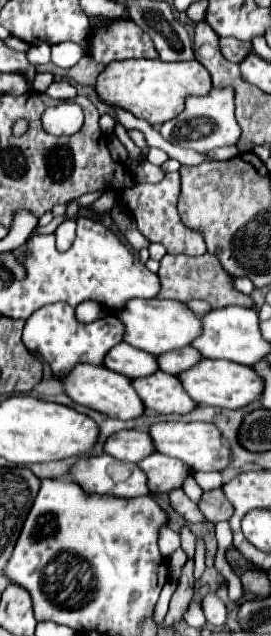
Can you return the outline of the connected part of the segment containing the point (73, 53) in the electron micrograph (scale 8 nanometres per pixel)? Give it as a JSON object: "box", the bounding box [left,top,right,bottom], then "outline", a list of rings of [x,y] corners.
{"box":[52,43,82,67],"outline":[[[58,43],[52,47],[52,63],[56,63],[58,67],[74,67],[82,57],[82,51],[78,45],[74,43]]]}

